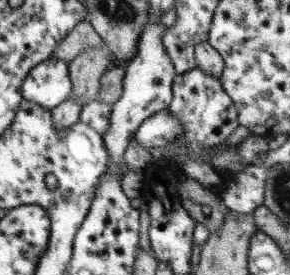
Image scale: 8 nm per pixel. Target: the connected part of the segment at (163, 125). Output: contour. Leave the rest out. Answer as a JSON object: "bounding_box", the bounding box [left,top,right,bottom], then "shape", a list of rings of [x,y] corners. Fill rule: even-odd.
{"bounding_box":[134,108,182,150],"shape":[[[165,108],[156,111],[148,119],[137,128],[134,134],[135,141],[144,150],[160,147],[164,148],[168,144],[172,144],[172,139],[177,139],[177,135],[182,134],[182,127],[176,123],[176,119],[172,119],[172,115],[168,115]]]}

